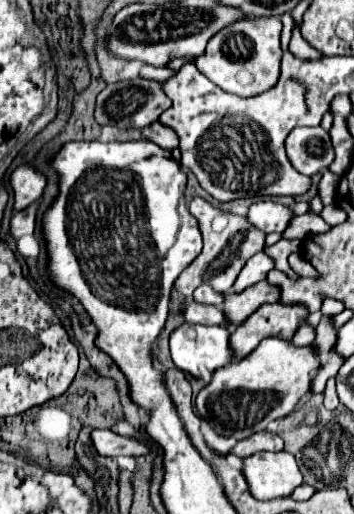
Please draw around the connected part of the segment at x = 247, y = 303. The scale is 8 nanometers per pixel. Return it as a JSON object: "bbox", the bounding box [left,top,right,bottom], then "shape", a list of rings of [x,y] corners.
{"bbox":[224,281,280,325],"shape":[[[260,281],[252,287],[248,287],[242,293],[232,293],[226,295],[224,301],[224,313],[228,317],[230,323],[240,325],[242,321],[246,321],[260,305],[264,303],[276,303],[280,299],[280,289],[276,289],[276,285],[272,285],[270,281]]]}

